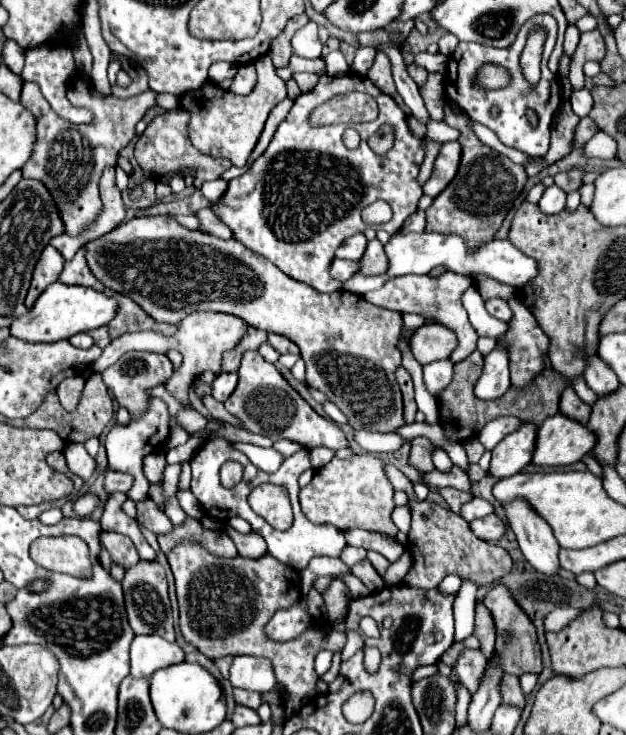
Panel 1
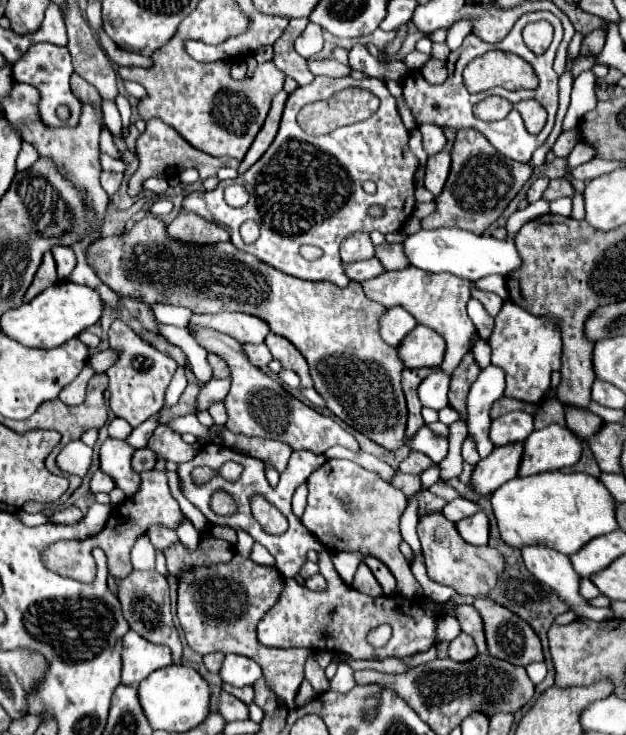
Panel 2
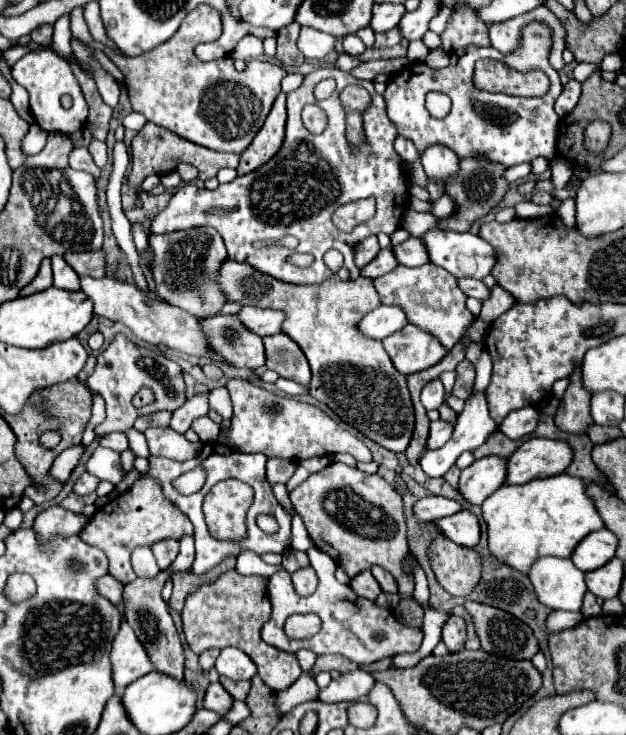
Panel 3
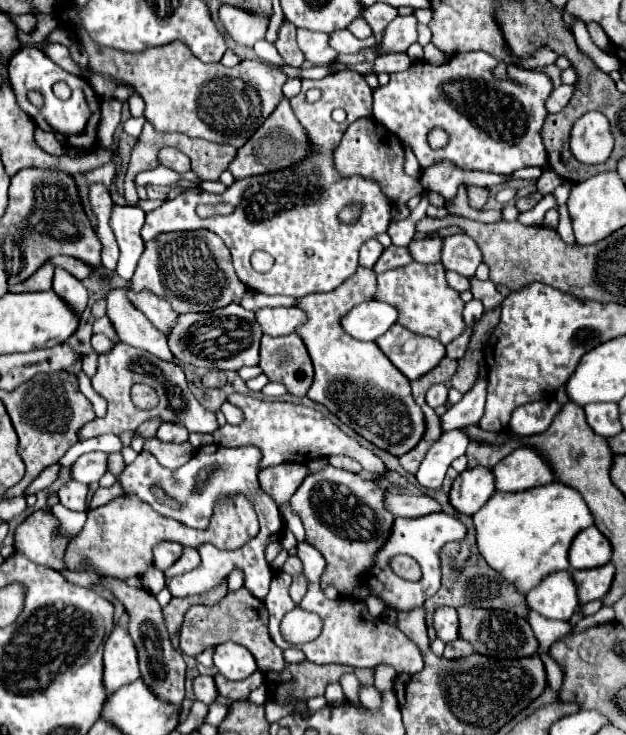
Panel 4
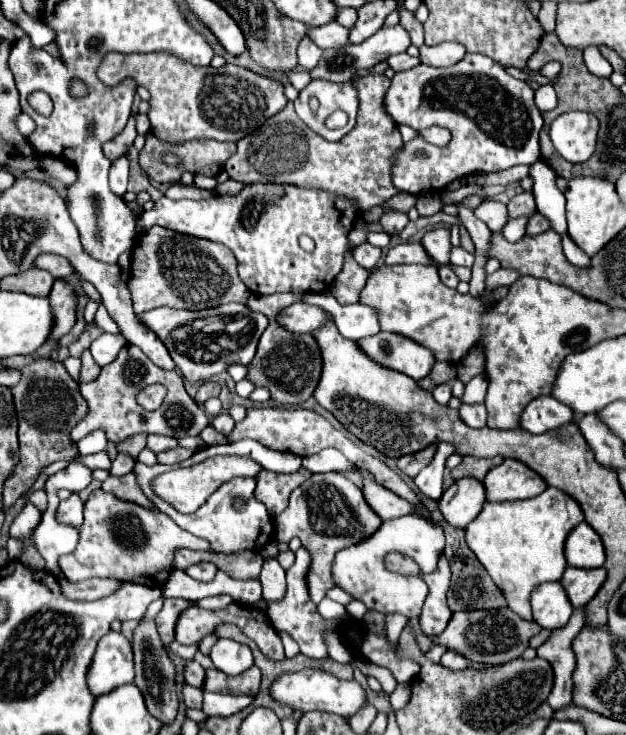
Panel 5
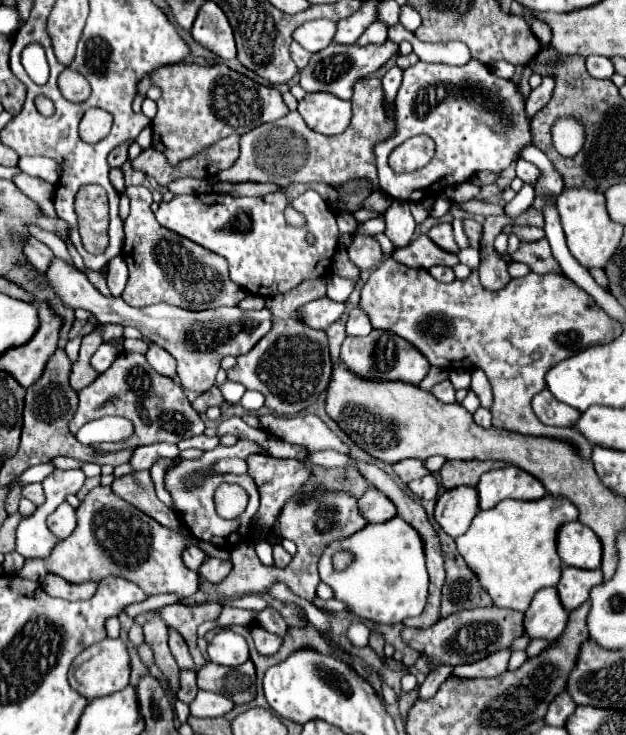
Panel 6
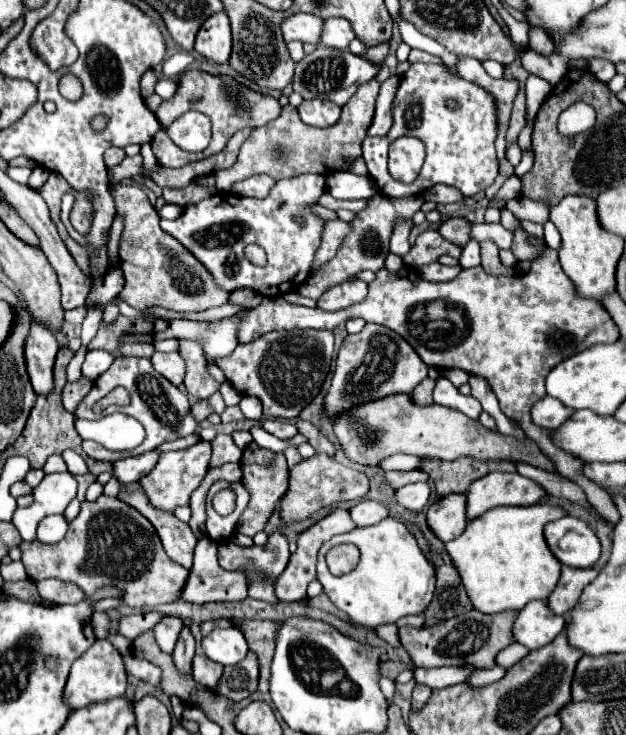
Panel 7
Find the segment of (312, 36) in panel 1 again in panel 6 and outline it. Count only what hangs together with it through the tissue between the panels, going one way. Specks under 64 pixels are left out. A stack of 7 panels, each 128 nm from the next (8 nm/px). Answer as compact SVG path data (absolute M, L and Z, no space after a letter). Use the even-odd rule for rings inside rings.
M292 42L292 46L290 46L290 54L292 54L292 60L296 62L296 66L298 66L298 70L302 70L306 64L308 64L308 60L310 60L310 52L308 50L304 50L300 44L296 44L296 42Z

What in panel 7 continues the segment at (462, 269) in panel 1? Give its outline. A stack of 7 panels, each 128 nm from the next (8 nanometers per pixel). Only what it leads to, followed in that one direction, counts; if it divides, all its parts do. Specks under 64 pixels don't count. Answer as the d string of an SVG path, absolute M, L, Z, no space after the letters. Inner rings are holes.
M470 240L460 256L460 266L462 268L472 268L472 266L480 266L480 242L478 240Z

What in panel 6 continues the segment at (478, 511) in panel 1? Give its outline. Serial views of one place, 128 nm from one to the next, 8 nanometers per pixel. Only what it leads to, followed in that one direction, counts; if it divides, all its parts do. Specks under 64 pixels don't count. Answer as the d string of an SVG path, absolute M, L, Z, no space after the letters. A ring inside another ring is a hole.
M324 450L324 452L318 452L318 454L310 454L308 458L310 458L314 464L324 466L324 468L340 468L340 466L350 464L350 458L348 458L346 454L332 452L332 450ZM376 488L366 490L366 494L358 500L358 510L360 516L366 522L386 522L396 516L396 506Z

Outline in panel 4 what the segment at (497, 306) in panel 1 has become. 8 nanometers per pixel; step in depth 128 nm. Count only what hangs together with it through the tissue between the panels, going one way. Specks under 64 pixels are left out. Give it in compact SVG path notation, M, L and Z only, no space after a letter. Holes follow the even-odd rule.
M446 272L446 282L448 282L456 292L468 290L468 278L460 276L458 272Z

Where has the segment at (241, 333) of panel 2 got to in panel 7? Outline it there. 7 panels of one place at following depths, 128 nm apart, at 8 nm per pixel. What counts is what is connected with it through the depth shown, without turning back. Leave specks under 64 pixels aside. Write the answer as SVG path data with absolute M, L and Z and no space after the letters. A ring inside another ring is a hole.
M346 280L330 290L326 290L320 300L318 300L318 308L324 310L340 310L340 308L348 308L352 304L358 304L366 298L368 294L368 284L364 280Z

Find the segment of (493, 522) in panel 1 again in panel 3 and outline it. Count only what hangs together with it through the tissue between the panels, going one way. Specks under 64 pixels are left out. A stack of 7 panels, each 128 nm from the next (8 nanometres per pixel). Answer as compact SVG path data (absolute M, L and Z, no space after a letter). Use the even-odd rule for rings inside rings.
M456 512L452 516L444 516L440 520L432 522L434 528L440 530L440 534L444 534L446 538L450 538L456 544L466 544L476 546L480 540L480 526L474 514L470 512Z

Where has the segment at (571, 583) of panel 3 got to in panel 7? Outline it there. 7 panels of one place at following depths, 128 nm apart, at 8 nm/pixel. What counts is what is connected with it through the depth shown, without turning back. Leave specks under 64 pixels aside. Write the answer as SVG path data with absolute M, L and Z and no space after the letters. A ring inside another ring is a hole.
M542 600L528 602L512 628L514 642L526 646L528 650L542 648L550 644L564 628L564 618L556 616L548 610L548 606Z

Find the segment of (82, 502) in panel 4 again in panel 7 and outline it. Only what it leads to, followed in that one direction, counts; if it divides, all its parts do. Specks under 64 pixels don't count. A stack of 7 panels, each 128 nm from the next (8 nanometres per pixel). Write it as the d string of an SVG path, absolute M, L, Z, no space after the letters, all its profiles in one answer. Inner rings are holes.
M48 516L40 522L36 540L42 544L56 544L64 538L66 530L68 530L68 522L64 520L64 516Z

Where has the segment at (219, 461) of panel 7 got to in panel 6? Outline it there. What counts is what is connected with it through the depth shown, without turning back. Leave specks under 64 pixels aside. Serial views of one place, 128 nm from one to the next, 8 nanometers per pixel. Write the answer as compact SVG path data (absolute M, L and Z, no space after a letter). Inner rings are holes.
M238 440L234 446L216 446L214 450L210 450L210 452L204 452L204 456L200 456L198 460L182 460L176 468L172 468L166 476L164 476L164 486L166 486L166 490L172 494L172 500L174 500L174 504L176 504L176 510L178 510L178 516L184 520L184 524L188 524L188 530L198 538L198 540L204 540L204 542L210 542L212 538L228 538L230 534L234 534L236 530L240 530L240 528L248 528L250 526L250 520L252 520L252 516L256 514L256 510L258 510L258 490L256 490L256 486L254 486L254 480L250 478L250 476L224 476L224 474L208 474L208 470L210 470L210 466L214 466L214 462L218 462L220 458L232 458L232 456L236 456L236 458L248 458L250 454L256 454L256 452L262 452L262 448L258 446L258 444L254 444L254 442L246 442L246 440ZM188 480L196 480L196 488L188 488ZM222 482L230 482L230 484L238 484L238 486L242 486L246 492L248 492L248 506L246 506L246 510L238 516L238 518L234 518L234 520L224 520L224 518L220 518L218 514L216 514L216 510L214 510L214 502L212 502L212 496L214 496L214 490L218 488L218 484L222 484Z

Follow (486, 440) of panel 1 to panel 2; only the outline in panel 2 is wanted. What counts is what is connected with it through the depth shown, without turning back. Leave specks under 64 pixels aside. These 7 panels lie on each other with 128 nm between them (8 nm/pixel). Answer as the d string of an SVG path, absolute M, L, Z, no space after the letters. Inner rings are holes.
M508 412L492 422L490 440L494 446L524 442L532 430L532 416L528 412Z

